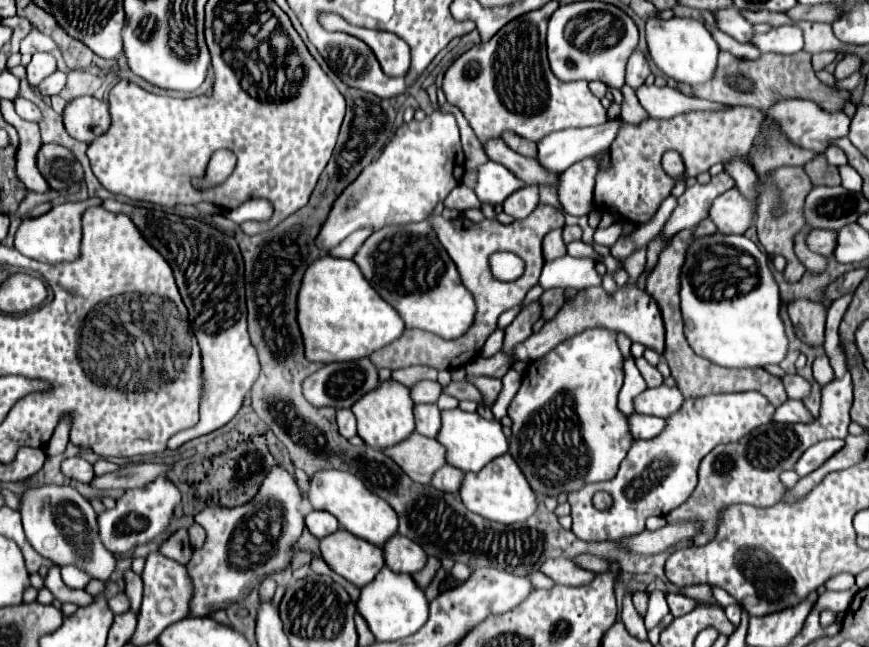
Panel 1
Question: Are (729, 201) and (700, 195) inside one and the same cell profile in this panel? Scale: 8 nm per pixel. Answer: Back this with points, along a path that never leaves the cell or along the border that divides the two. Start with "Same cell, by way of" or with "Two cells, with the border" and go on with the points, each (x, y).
Two cells, with the border (709, 217), (708, 212), (711, 210), (712, 202), (714, 202), (714, 200), (716, 200), (718, 196), (724, 194), (724, 192), (731, 190), (734, 186)

